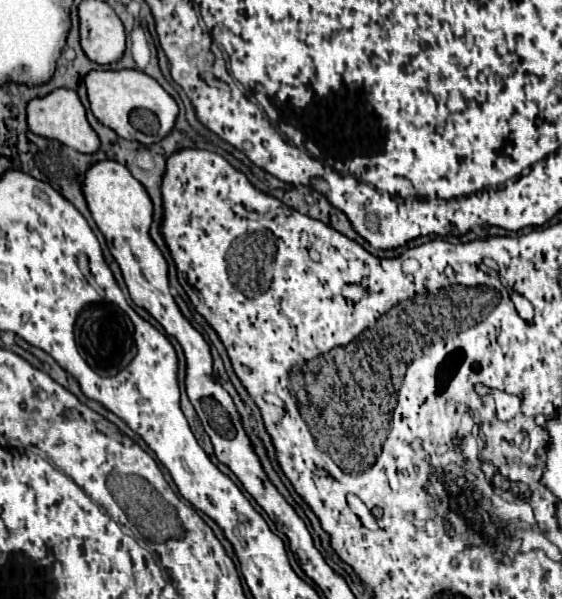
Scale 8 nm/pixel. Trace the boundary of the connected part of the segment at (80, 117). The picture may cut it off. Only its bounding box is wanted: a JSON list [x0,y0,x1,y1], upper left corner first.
[26,89,98,153]

